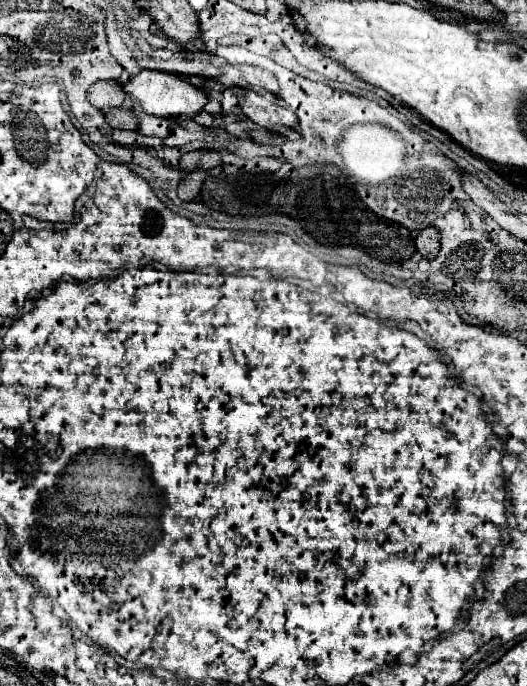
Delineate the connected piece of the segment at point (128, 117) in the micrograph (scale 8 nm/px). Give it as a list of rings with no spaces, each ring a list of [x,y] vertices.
[[[112,108],[112,110],[108,110],[106,112],[106,122],[112,128],[120,128],[120,130],[136,130],[138,128],[134,112],[126,110],[126,108]]]

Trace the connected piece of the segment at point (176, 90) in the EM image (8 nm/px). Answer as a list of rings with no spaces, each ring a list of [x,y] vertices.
[[[142,70],[140,74],[132,76],[122,90],[132,96],[138,98],[138,102],[142,104],[146,114],[158,116],[158,118],[168,118],[168,116],[196,116],[198,112],[202,112],[204,102],[208,100],[208,94],[202,92],[202,88],[192,86],[190,82],[182,80],[178,74],[164,74],[164,72],[156,72],[156,70]]]

